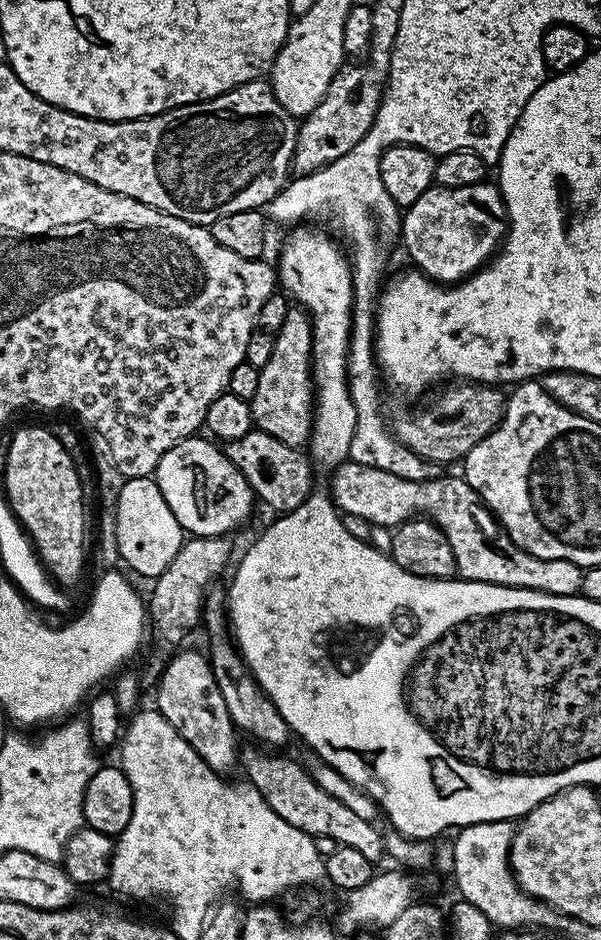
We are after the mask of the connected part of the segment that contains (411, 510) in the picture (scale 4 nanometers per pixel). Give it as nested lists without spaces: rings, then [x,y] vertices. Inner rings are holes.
[[[345,460],[331,473],[332,488],[330,495],[333,504],[343,514],[356,514],[377,528],[395,530],[407,520],[413,518],[427,518],[433,520],[446,534],[450,548],[454,550],[454,560],[459,579],[473,580],[497,584],[507,588],[525,588],[535,592],[545,592],[555,596],[574,596],[580,592],[580,583],[584,572],[574,562],[565,560],[543,560],[534,558],[526,550],[522,550],[504,533],[504,527],[492,515],[491,510],[484,505],[480,495],[469,486],[467,480],[459,475],[445,474],[437,476],[434,480],[407,480],[398,478],[396,474],[389,474],[386,470],[378,470],[374,466],[362,466],[353,460]]]

